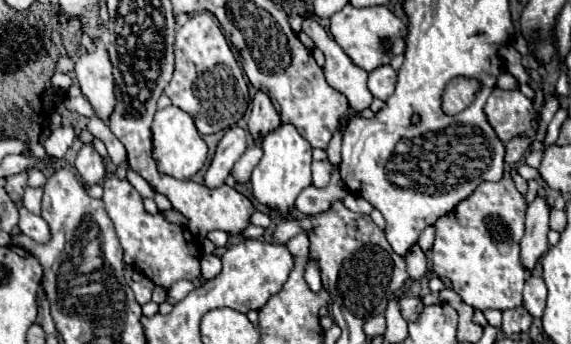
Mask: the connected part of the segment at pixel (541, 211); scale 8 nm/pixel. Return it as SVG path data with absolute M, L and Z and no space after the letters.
M535 197L535 201L527 209L527 227L525 237L521 239L521 261L527 269L533 269L537 259L549 249L549 211L551 207L547 203L547 197Z

